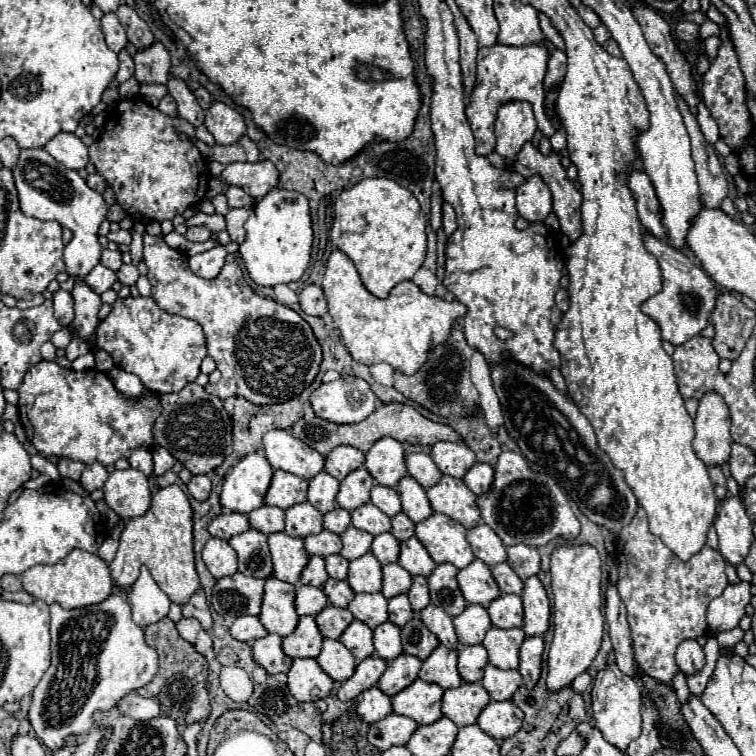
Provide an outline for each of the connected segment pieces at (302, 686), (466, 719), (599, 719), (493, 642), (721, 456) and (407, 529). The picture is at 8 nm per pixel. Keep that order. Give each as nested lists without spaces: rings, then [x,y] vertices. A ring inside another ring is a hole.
[[[294,659],[286,685],[294,699],[318,701],[330,693],[334,681],[320,669],[316,659]]]
[[[462,683],[456,689],[446,689],[442,697],[442,713],[458,727],[476,723],[480,711],[490,703],[488,691],[482,683]]]
[[[616,663],[606,665],[604,669],[598,671],[592,683],[592,723],[596,729],[602,731],[608,743],[616,745],[620,751],[626,751],[630,741],[640,737],[642,729],[640,709],[642,709],[642,693],[634,677],[624,675]]]
[[[490,627],[482,645],[488,651],[488,661],[498,669],[516,669],[518,667],[518,649],[524,641],[522,629],[500,629]]]
[[[706,393],[700,399],[694,417],[696,437],[692,441],[696,455],[706,465],[722,465],[730,457],[730,413],[720,395]]]
[[[398,513],[392,517],[392,531],[390,531],[398,541],[406,541],[414,535],[414,523],[404,515]]]

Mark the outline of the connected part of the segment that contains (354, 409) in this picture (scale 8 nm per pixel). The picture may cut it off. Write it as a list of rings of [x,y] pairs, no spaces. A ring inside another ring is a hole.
[[[340,377],[312,391],[310,405],[320,419],[332,423],[358,423],[376,409],[378,399],[364,379]]]

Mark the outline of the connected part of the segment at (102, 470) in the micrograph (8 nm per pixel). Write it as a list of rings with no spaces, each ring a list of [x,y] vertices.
[[[92,463],[92,465],[86,465],[82,477],[80,477],[80,485],[88,491],[94,491],[94,489],[100,489],[108,479],[108,471],[102,463]]]

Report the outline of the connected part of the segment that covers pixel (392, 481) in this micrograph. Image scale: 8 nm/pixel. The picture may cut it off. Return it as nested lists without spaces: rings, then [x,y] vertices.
[[[392,437],[378,439],[366,453],[364,467],[368,469],[376,483],[394,487],[406,475],[402,443]]]

